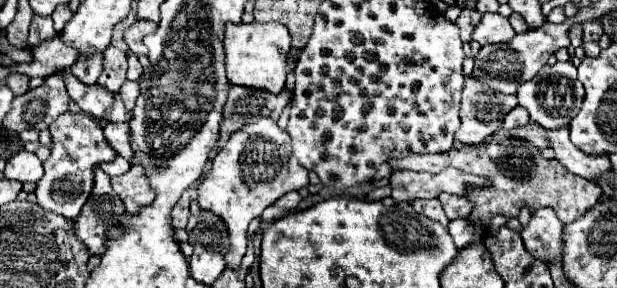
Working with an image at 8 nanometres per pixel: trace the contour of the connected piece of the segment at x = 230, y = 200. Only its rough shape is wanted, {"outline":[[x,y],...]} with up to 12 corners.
{"outline":[[272,118],[230,136],[200,184],[240,268],[248,224],[308,186]]}

